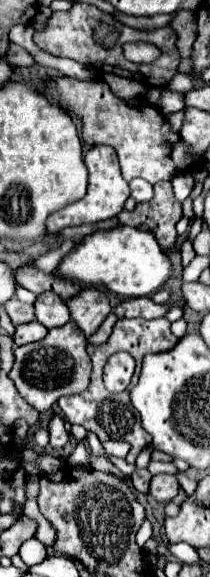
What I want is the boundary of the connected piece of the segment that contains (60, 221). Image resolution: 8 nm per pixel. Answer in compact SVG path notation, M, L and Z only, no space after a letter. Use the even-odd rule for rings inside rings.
M94 145L86 155L84 155L84 163L88 167L88 193L84 199L80 199L80 203L72 203L68 207L64 207L60 213L56 211L56 215L50 215L48 219L48 229L52 233L58 233L64 227L72 227L72 225L84 225L84 223L98 223L110 217L116 217L122 209L126 199L130 197L130 189L128 183L124 181L122 173L120 173L120 165L118 165L118 155L112 147L108 145Z

